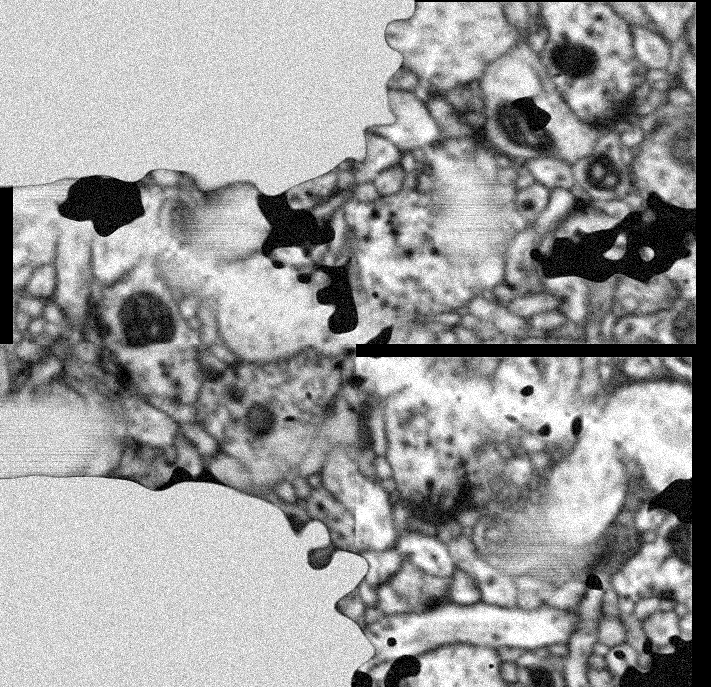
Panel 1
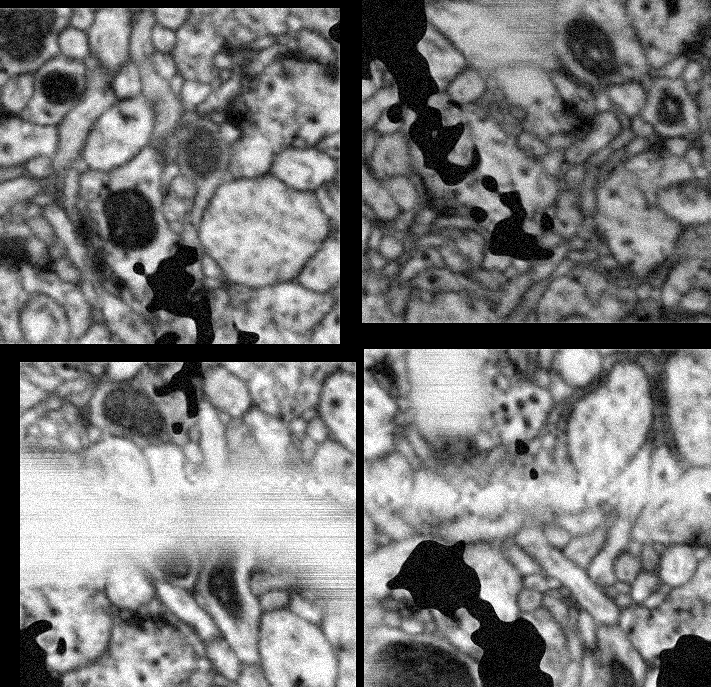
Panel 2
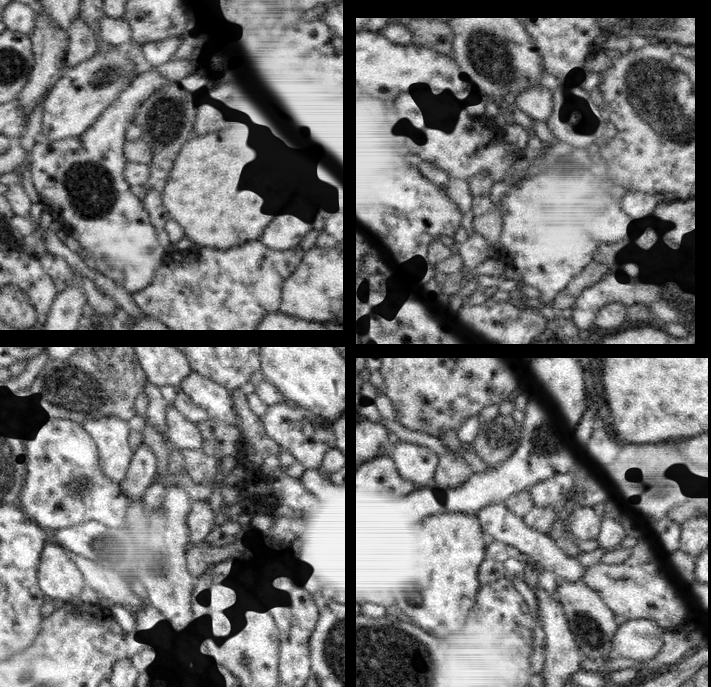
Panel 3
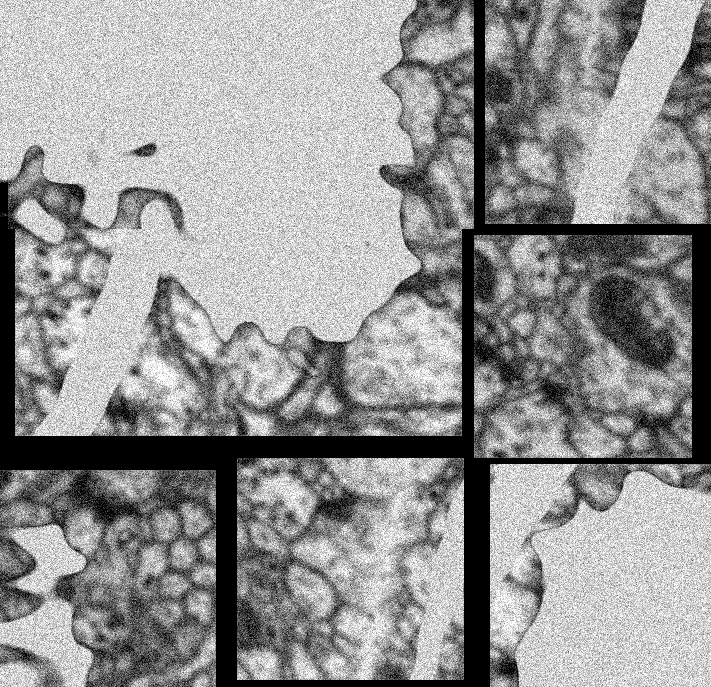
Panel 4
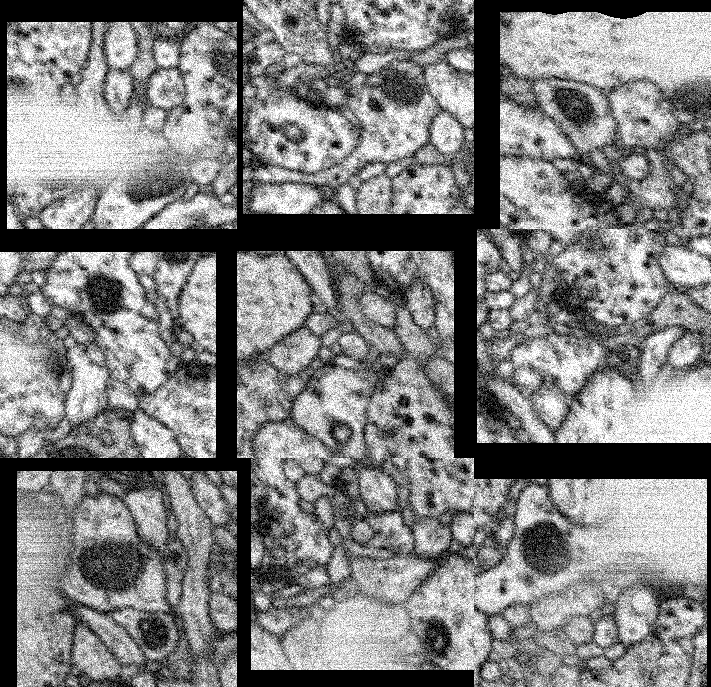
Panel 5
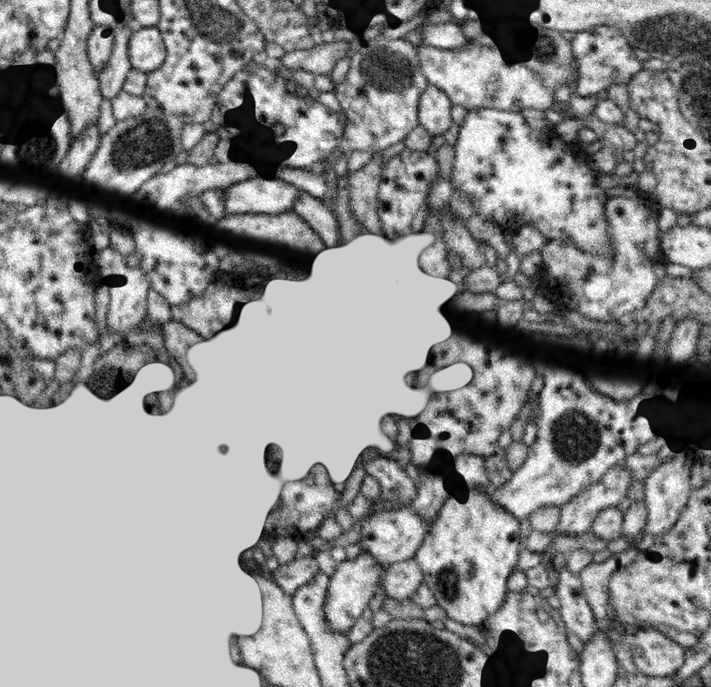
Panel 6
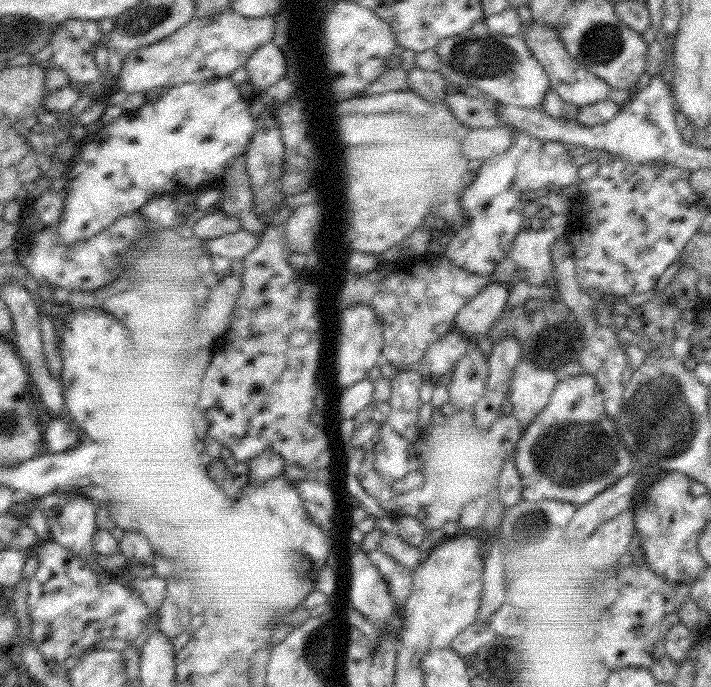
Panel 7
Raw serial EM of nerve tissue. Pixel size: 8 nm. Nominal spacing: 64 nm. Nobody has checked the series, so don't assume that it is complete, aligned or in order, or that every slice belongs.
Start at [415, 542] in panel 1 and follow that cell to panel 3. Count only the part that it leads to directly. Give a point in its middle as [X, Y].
[417, 465]

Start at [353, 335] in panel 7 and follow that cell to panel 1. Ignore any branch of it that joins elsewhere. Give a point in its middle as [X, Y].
[360, 512]

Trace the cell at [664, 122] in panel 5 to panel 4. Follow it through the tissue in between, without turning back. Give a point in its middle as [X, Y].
[537, 263]

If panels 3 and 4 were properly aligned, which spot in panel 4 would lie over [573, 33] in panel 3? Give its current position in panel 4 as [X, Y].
[548, 257]

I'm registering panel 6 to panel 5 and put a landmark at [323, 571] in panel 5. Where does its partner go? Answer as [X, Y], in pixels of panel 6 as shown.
[330, 524]

